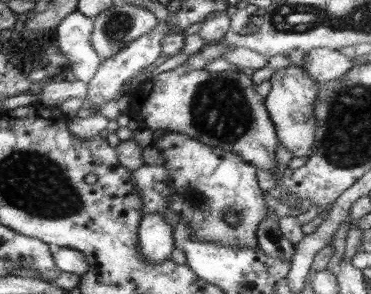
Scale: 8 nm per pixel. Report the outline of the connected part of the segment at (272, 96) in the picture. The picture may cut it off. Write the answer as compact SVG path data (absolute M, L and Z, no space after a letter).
M289 66L274 72L269 80L271 89L266 96L266 107L275 124L277 138L295 156L310 156L315 144L315 102L321 83L302 68Z

